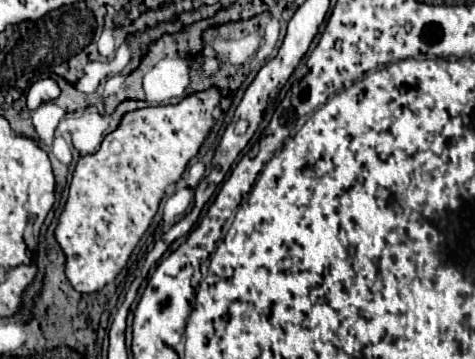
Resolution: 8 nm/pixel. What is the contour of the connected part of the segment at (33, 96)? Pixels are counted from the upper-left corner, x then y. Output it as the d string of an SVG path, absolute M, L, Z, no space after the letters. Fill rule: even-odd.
M53 78L37 80L27 90L27 106L41 106L43 102L55 100L59 96L59 86Z

